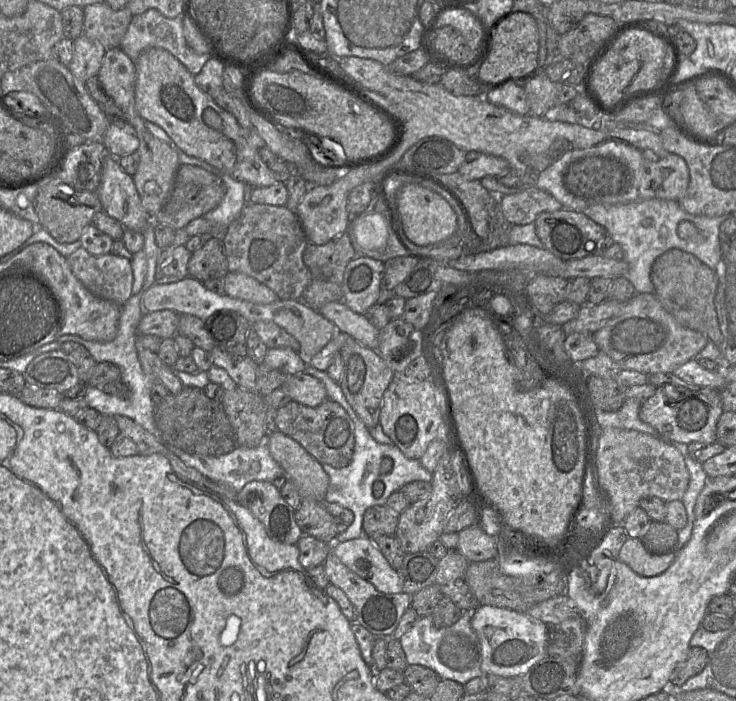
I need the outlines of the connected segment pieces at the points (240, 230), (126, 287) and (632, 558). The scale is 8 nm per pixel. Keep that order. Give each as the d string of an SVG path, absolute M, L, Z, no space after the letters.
M248 203L222 235L229 272L246 274L273 290L279 299L302 300L303 292L313 277L303 261L308 239L295 211L287 206Z
M83 247L66 259L74 276L94 296L119 305L132 296L131 260L111 253L93 256Z
M630 538L621 547L617 560L628 565L636 574L654 577L665 572L676 558L676 551L666 554L649 552L641 539Z

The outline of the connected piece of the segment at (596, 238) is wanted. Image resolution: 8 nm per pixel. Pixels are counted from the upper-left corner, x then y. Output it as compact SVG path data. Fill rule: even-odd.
M563 208L555 212L543 212L535 220L536 234L544 248L564 260L582 259L600 255L600 246L607 235L604 227L597 224L581 211Z

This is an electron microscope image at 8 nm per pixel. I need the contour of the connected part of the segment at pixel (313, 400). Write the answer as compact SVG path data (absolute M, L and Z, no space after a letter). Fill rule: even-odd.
M304 372L288 376L281 387L292 401L308 407L316 407L328 399L324 384Z

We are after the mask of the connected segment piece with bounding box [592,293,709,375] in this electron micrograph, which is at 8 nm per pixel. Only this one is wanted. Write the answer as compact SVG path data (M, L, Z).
M636 293L627 302L622 315L609 320L592 336L599 350L610 356L622 370L635 370L647 375L672 373L677 367L693 359L709 342L702 333L680 325L654 293Z

